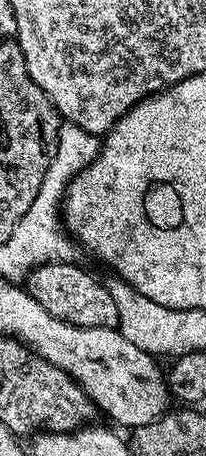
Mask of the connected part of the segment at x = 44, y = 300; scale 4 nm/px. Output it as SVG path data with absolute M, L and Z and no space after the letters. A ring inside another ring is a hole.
M44 262L41 266L34 266L27 279L29 295L51 316L63 320L79 328L107 328L116 327L120 320L119 310L115 300L108 291L106 283L100 278L92 278L81 264L71 262Z

